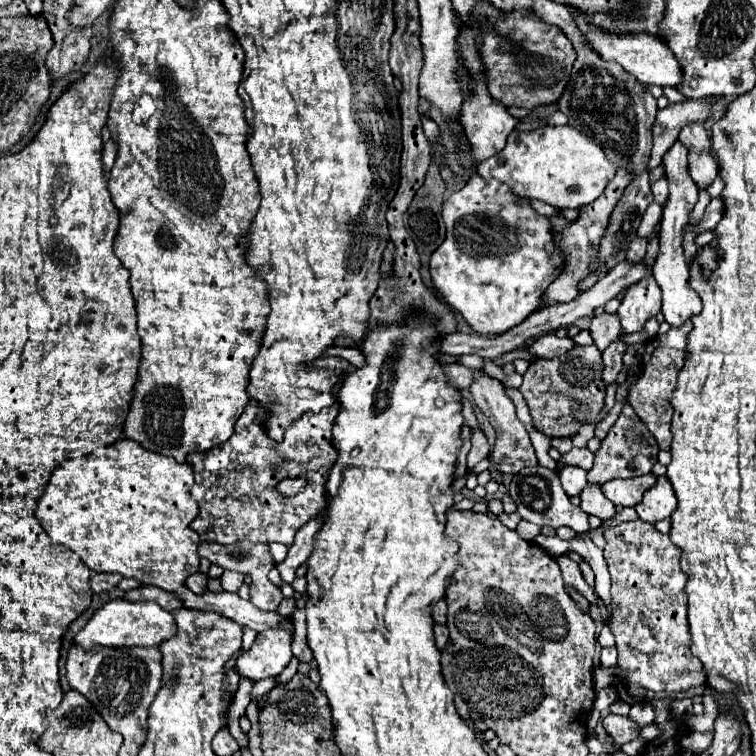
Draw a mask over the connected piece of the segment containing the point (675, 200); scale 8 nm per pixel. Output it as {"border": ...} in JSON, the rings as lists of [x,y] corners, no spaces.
{"border":[[[675,141],[675,145],[665,153],[663,169],[665,169],[665,179],[669,183],[669,201],[663,207],[663,221],[661,221],[661,233],[659,233],[661,249],[659,249],[659,255],[653,265],[653,277],[663,291],[661,311],[665,315],[665,321],[669,325],[681,325],[681,323],[685,323],[685,319],[689,319],[701,311],[701,299],[689,287],[689,265],[683,259],[683,247],[681,247],[681,241],[683,241],[681,231],[683,231],[683,225],[689,221],[689,215],[697,203],[699,189],[687,173],[687,149],[679,141]]]}

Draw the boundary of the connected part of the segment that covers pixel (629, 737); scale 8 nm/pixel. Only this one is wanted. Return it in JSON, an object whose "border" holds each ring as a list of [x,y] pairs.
{"border":[[[609,713],[603,719],[603,727],[605,731],[613,737],[615,745],[623,745],[627,741],[633,741],[639,737],[639,727],[635,721],[631,721],[629,717],[621,717],[621,715],[613,715]]]}

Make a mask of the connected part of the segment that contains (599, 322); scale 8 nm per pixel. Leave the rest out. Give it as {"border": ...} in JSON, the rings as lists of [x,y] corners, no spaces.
{"border":[[[603,313],[601,317],[593,317],[593,321],[591,321],[591,325],[589,325],[589,333],[591,333],[595,345],[597,345],[601,351],[605,351],[605,347],[607,347],[611,341],[615,341],[615,339],[619,337],[619,333],[621,333],[621,323],[619,323],[617,313],[615,313],[615,315]]]}

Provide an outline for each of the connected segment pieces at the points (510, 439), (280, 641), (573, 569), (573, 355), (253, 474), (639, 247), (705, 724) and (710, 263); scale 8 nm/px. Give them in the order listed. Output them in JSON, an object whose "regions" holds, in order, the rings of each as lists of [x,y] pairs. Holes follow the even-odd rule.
{"regions":[[[[473,369],[473,383],[469,387],[473,403],[489,417],[491,425],[497,429],[497,445],[493,451],[493,459],[495,459],[495,467],[501,473],[517,473],[523,467],[533,467],[537,465],[537,457],[529,439],[529,433],[525,429],[525,425],[517,419],[515,413],[515,405],[513,401],[505,395],[505,389],[501,385],[501,381],[497,381],[495,377],[489,377],[485,371],[481,369]]],[[[289,619],[289,629],[277,625],[261,631],[253,647],[241,651],[235,667],[243,677],[251,677],[255,681],[279,675],[293,659],[291,641],[293,641],[293,623]]],[[[559,555],[557,557],[557,563],[561,567],[561,573],[563,573],[563,579],[565,579],[565,585],[571,587],[571,589],[577,589],[583,597],[589,599],[589,603],[597,603],[597,597],[593,593],[593,589],[587,585],[587,581],[583,579],[581,571],[579,571],[579,565],[573,563],[567,555]]],[[[575,345],[563,357],[549,361],[531,361],[519,391],[523,393],[529,405],[533,427],[553,439],[571,437],[581,425],[593,423],[601,415],[601,409],[605,405],[605,383],[601,383],[601,367],[603,357],[595,345]]],[[[249,399],[243,415],[235,423],[233,437],[225,445],[187,457],[187,463],[195,471],[195,487],[191,489],[191,495],[199,503],[199,515],[191,527],[199,533],[199,537],[203,541],[215,541],[223,545],[239,541],[277,541],[291,547],[297,529],[325,509],[325,479],[337,459],[337,449],[331,443],[331,425],[337,415],[339,401],[323,409],[319,415],[305,413],[305,431],[287,431],[283,441],[275,441],[269,439],[265,431],[269,409],[261,407],[257,399]],[[215,453],[223,453],[223,459],[219,457],[217,467],[207,467],[209,455]],[[301,475],[307,477],[307,485],[301,493],[283,497],[277,491],[279,481],[297,479]]],[[[635,237],[633,243],[629,245],[627,259],[629,261],[639,261],[639,259],[643,259],[645,253],[647,253],[647,239],[645,237]]],[[[707,687],[707,691],[703,693],[703,705],[705,705],[705,713],[703,713],[703,715],[691,715],[691,717],[687,719],[687,725],[689,725],[689,729],[693,729],[693,731],[711,733],[711,731],[713,731],[713,721],[717,719],[719,711],[717,711],[715,699],[713,699],[713,693],[711,693],[709,687]]],[[[705,247],[705,249],[701,249],[699,251],[699,255],[695,257],[703,267],[705,267],[705,271],[713,271],[715,269],[715,259],[717,259],[717,255],[715,255],[715,249],[711,249],[711,247]]]]}

